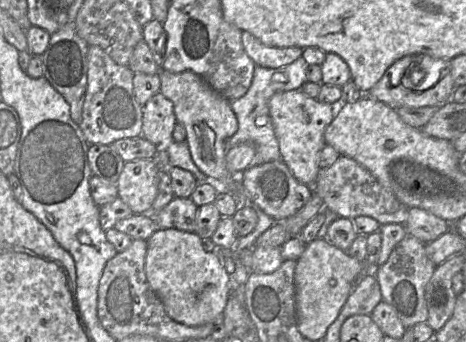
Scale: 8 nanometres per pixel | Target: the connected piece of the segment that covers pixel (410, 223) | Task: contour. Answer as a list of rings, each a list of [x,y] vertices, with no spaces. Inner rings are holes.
[[[417,207],[409,208],[404,226],[407,233],[415,236],[424,244],[436,240],[450,229],[450,223],[446,220]]]

